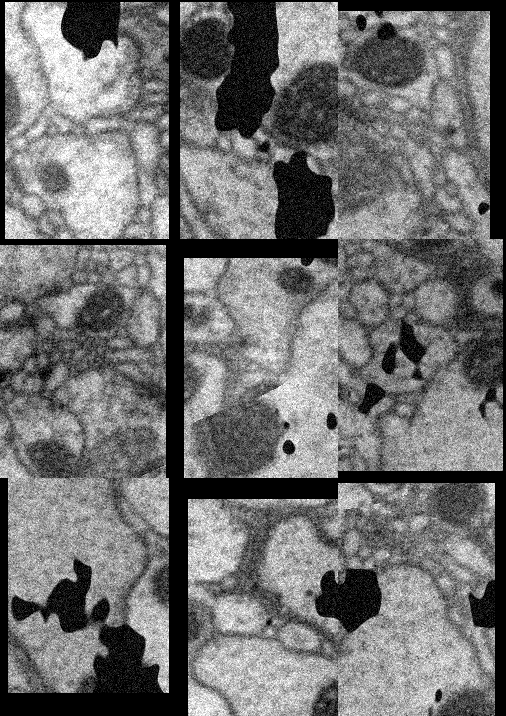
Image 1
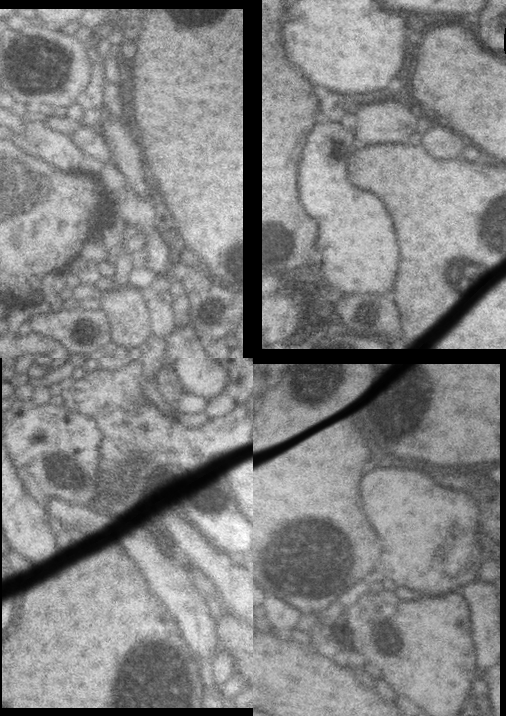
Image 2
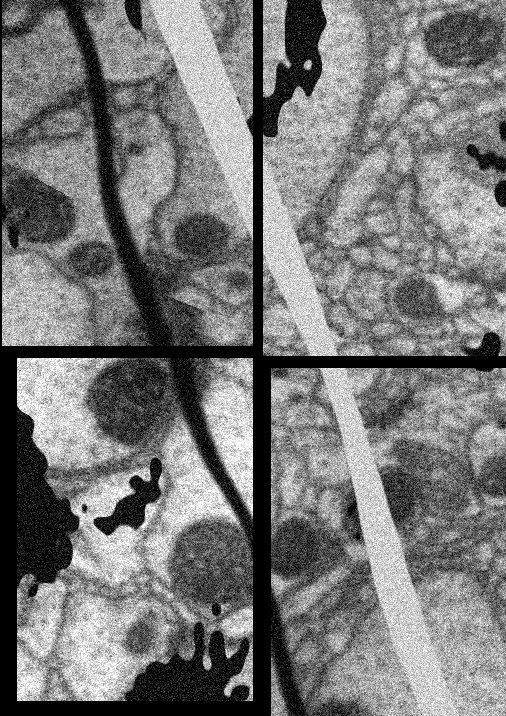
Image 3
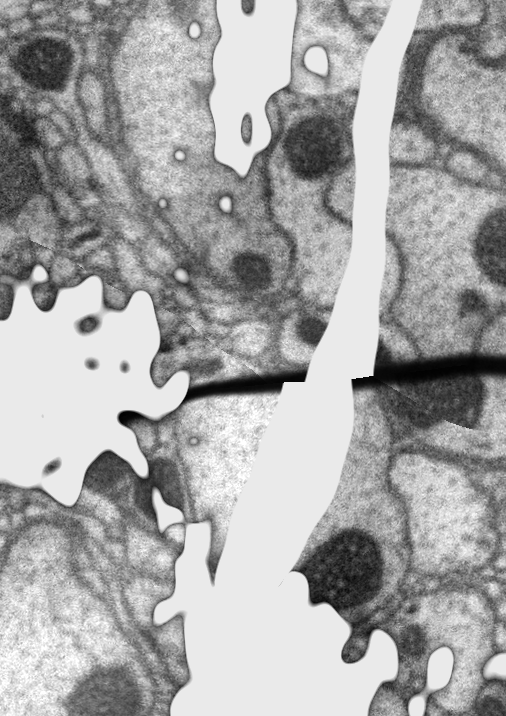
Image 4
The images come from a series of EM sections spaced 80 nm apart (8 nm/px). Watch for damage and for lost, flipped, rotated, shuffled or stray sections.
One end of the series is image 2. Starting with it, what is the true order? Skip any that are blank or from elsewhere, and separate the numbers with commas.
2, 3, 1, 4

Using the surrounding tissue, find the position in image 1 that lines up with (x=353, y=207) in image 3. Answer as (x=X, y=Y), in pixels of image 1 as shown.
(x=483, y=223)

